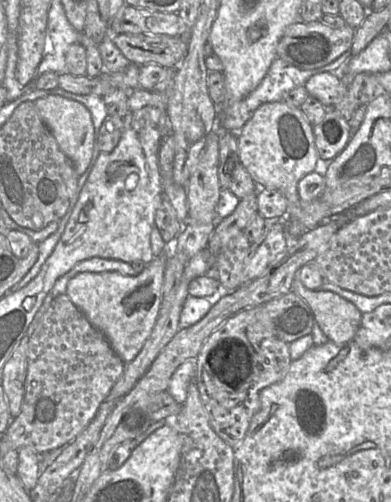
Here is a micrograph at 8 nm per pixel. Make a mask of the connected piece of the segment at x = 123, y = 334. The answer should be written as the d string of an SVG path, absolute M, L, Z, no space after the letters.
M165 252L155 256L137 275L123 275L116 271L82 272L67 284L65 294L89 323L103 334L124 363L129 363L138 355L158 318L166 264Z

